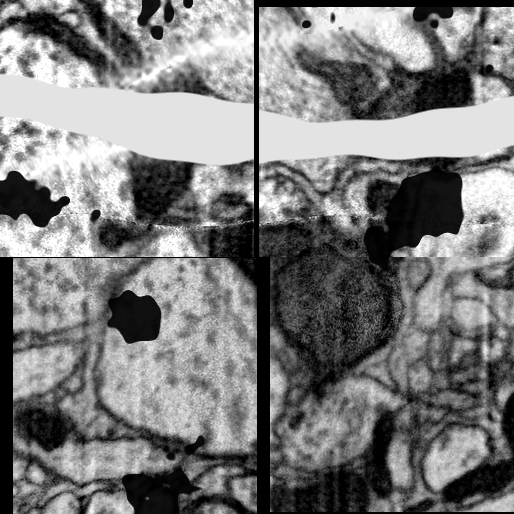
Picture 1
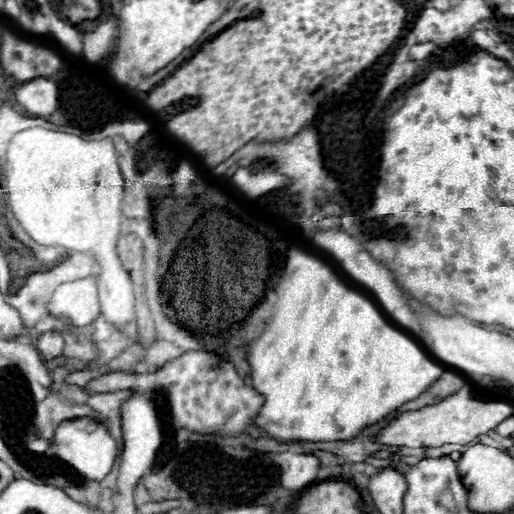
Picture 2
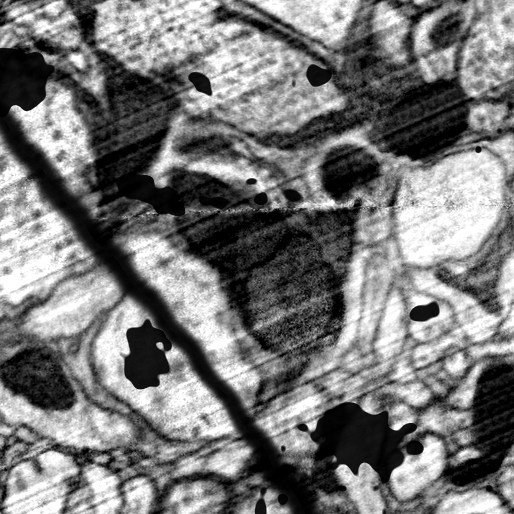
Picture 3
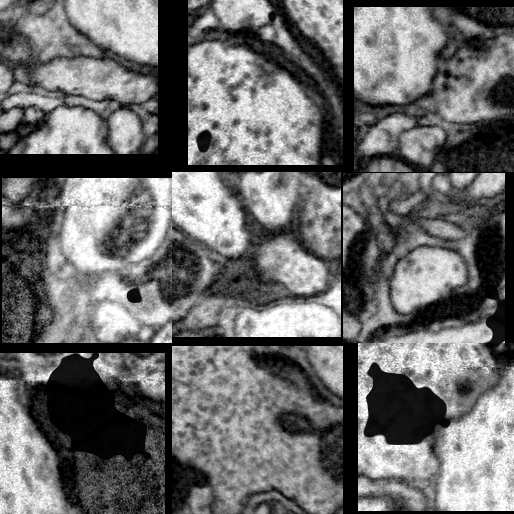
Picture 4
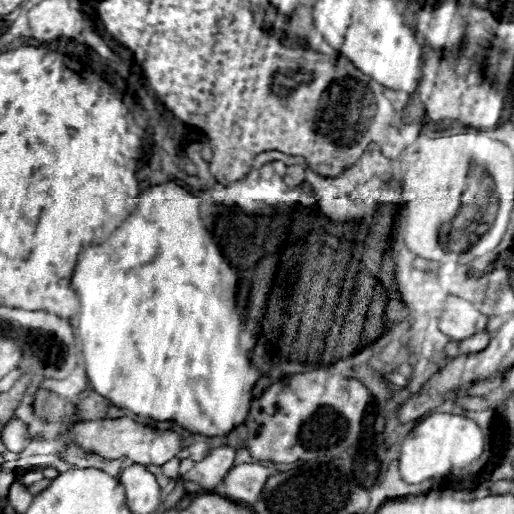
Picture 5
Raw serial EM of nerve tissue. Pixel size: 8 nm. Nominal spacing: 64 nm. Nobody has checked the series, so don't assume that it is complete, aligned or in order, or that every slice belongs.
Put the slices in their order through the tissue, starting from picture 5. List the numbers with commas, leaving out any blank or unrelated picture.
5, 4, 1, 2, 3

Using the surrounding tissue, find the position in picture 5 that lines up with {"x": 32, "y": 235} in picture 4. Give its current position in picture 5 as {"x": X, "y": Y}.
{"x": 373, "y": 228}

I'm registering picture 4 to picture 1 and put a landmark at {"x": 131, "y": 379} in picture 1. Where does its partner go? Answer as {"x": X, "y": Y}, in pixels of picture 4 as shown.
{"x": 96, "y": 1}

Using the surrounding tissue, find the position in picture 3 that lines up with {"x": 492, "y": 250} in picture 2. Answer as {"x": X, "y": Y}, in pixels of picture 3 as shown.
{"x": 42, "y": 221}

